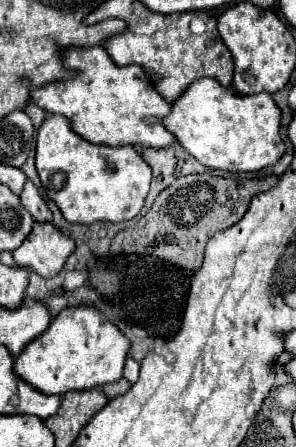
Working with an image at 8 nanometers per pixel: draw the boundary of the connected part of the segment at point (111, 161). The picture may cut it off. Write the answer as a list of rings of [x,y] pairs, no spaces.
[[[52,114],[38,128],[36,136],[36,170],[50,200],[56,202],[62,216],[72,224],[92,222],[126,222],[140,214],[152,170],[134,146],[100,146],[80,138],[64,116]]]

